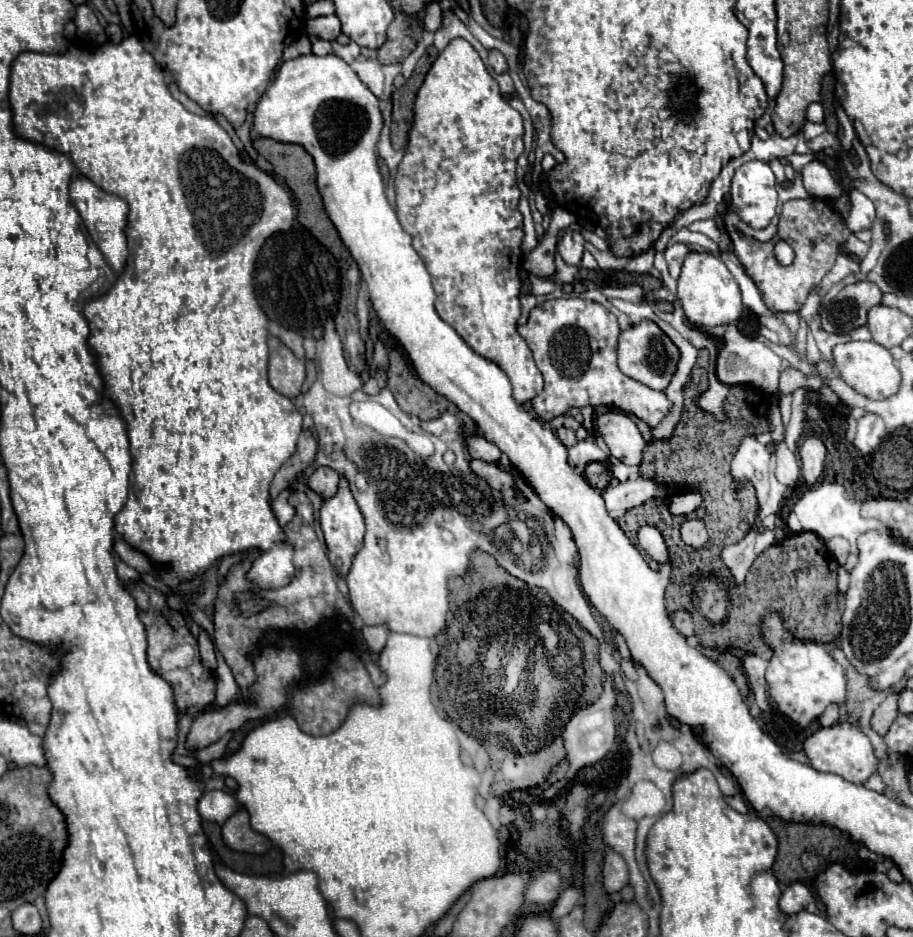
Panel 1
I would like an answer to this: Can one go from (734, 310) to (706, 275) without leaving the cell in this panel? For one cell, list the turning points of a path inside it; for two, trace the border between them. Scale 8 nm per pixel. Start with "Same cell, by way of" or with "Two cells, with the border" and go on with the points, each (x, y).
Same cell, by way of (718, 311)

